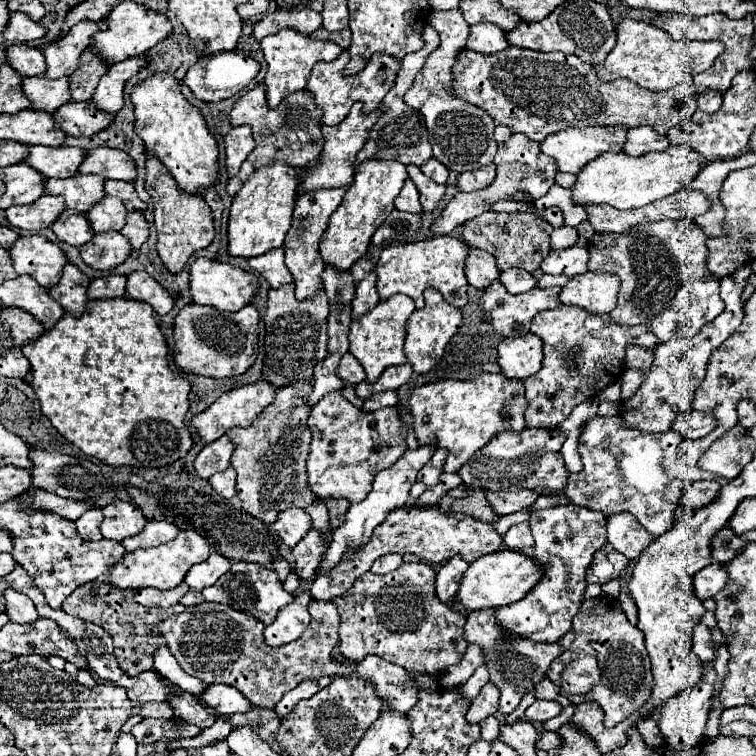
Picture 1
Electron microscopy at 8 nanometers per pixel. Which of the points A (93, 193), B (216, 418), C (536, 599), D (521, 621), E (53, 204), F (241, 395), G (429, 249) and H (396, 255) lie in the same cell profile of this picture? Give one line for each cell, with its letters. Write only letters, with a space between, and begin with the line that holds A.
A
B F
C D
E
G H

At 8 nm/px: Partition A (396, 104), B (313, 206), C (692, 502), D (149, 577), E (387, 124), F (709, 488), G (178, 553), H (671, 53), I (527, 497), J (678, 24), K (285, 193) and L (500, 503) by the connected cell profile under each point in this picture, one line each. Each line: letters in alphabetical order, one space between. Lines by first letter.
A E
B
C F
D G
H
I L
J
K

